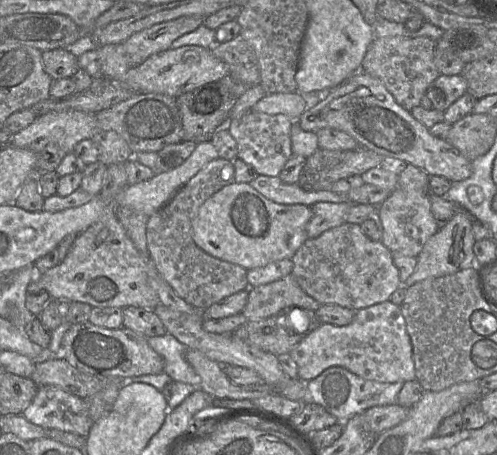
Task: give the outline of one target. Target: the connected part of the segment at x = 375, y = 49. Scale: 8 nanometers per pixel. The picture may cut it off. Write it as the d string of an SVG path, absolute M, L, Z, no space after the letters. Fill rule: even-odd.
M376 37L362 61L362 71L378 78L404 109L411 111L420 105L430 84L440 75L435 65L437 41L428 37Z

